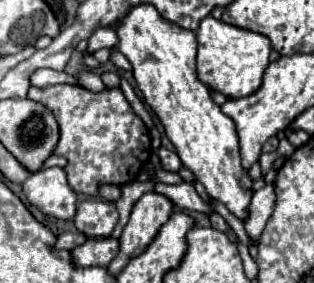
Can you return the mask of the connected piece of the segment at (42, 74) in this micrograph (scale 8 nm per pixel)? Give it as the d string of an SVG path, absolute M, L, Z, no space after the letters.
M37 69L35 73L31 73L29 81L35 87L49 87L49 85L57 85L57 83L77 85L77 79L73 75L63 73L63 71L53 71L53 69Z

